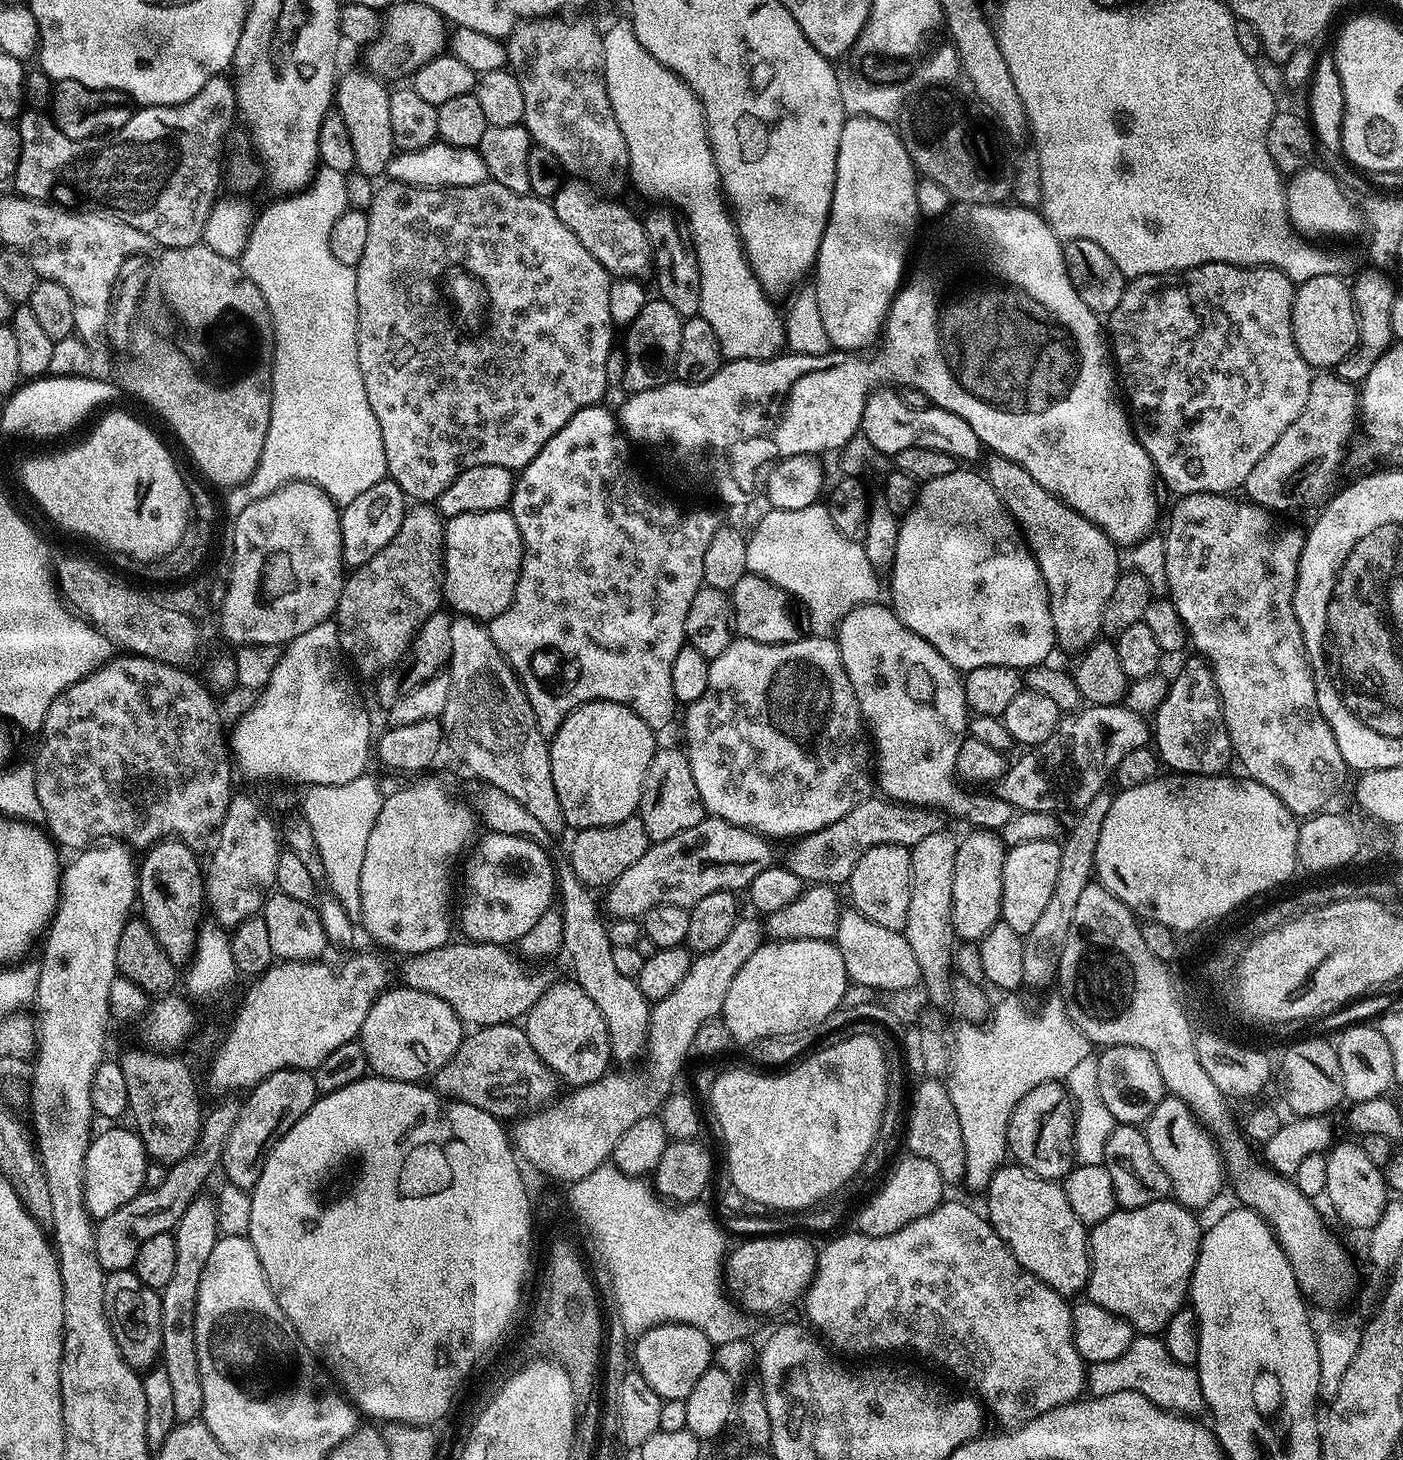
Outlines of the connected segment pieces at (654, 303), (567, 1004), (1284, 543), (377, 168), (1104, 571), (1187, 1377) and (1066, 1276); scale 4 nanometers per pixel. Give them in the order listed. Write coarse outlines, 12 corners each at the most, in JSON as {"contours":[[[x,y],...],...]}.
{"contours":[[[648,298],[622,341],[631,394],[669,383],[684,320]],[[580,984],[528,1011],[538,1058],[568,1086],[609,1071],[606,1018]],[[1181,496],[1167,595],[1293,816],[1350,769],[1294,608],[1305,533]],[[364,70],[334,88],[355,171],[383,177],[397,151],[389,89]],[[1018,462],[982,475],[1048,591],[1057,645],[1083,653],[1122,575],[1118,545]],[[1156,1334],[1091,1365],[1093,1396],[1137,1392],[1169,1412],[1206,1408],[1195,1367]],[[1002,1166],[986,1219],[1034,1278],[1088,1286],[1089,1229],[1063,1187]]]}

